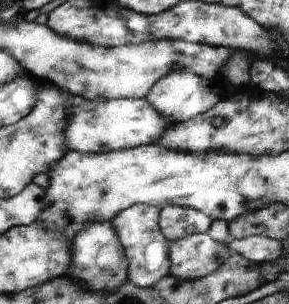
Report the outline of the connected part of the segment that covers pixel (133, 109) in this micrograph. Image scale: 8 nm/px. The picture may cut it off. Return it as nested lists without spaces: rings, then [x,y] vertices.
[[[146,98],[143,99],[104,99],[95,101],[80,99],[76,112],[72,115],[68,129],[68,140],[74,151],[94,154],[121,151],[154,145],[168,129],[168,120],[153,109]]]

